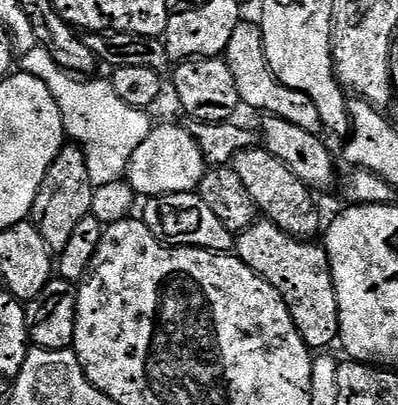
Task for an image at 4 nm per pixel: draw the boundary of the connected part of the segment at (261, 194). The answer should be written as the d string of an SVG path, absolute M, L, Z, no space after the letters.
M267 148L244 150L236 158L234 169L242 179L242 184L246 184L246 192L250 192L250 196L256 202L257 211L267 221L301 240L315 239L315 234L321 233L320 210L312 199L313 191L289 166L282 164L278 156L271 154Z

